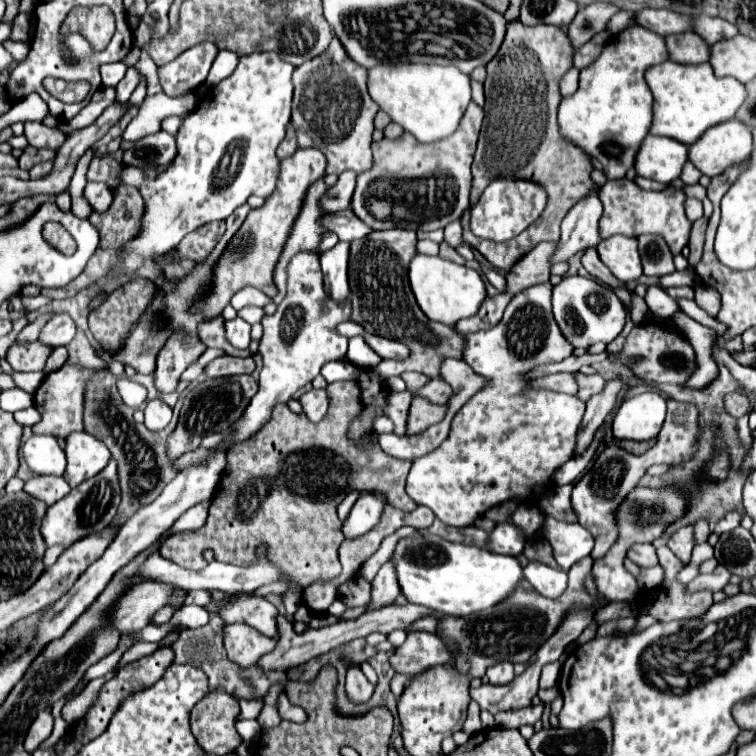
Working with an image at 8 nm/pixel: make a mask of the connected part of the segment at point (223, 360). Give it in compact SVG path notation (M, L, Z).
M220 356L212 360L206 368L208 378L218 378L218 376L234 376L234 374L252 374L256 368L252 356L246 358L236 358L236 356Z

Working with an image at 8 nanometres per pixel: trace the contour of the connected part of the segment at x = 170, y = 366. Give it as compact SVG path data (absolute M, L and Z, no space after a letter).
M184 330L174 332L164 348L158 352L156 362L156 388L160 392L172 392L180 380L180 374L200 358L206 346L198 340L198 336L180 334Z

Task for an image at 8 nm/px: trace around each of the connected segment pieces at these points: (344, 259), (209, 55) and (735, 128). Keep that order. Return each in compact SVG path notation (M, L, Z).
M338 242L334 248L320 254L322 274L324 274L324 288L332 300L338 304L344 304L350 288L348 288L348 246L344 242Z
M204 42L186 50L170 64L158 68L158 76L164 92L168 96L182 96L190 88L200 86L206 80L216 54L218 48L212 42Z
M736 118L716 124L688 146L688 160L706 176L718 176L752 152L752 130Z

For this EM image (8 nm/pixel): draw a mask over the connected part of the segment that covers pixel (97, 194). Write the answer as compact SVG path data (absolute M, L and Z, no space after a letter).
M88 182L84 197L90 203L92 209L97 212L105 212L113 201L113 193L104 183Z

